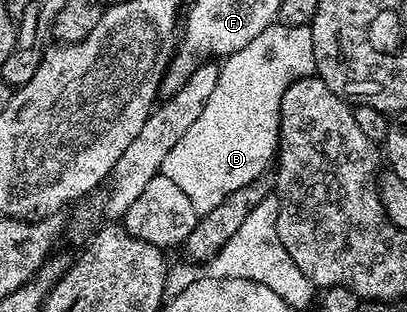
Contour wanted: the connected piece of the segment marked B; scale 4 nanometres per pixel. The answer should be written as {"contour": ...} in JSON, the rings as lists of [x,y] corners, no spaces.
{"contour":[[[271,25],[265,31],[259,33],[259,36],[251,43],[244,45],[243,48],[226,57],[220,63],[219,69],[219,80],[215,82],[215,92],[211,92],[211,100],[207,100],[207,104],[203,106],[203,113],[199,116],[199,120],[195,120],[195,124],[191,124],[191,128],[187,128],[187,133],[183,136],[183,140],[179,140],[179,144],[175,144],[175,148],[171,148],[171,152],[167,154],[167,160],[163,160],[161,165],[161,173],[165,174],[167,180],[171,180],[185,193],[191,200],[191,204],[195,204],[198,215],[210,214],[211,211],[218,208],[219,204],[223,204],[233,192],[243,189],[245,186],[251,185],[252,182],[260,179],[265,174],[264,170],[268,166],[270,169],[281,140],[281,105],[283,104],[283,94],[287,92],[287,88],[295,80],[308,78],[315,71],[315,52],[313,51],[313,41],[311,40],[309,27]]]}

